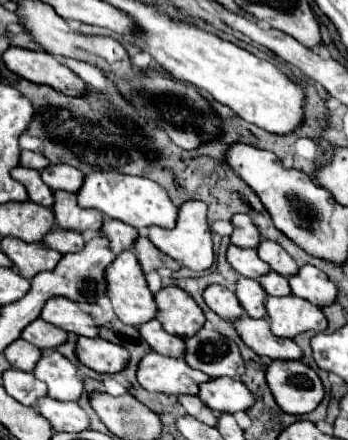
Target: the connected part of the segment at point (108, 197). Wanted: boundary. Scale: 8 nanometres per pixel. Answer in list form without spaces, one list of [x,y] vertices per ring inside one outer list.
[[[90,173],[84,179],[82,189],[78,191],[78,205],[80,207],[90,207],[106,213],[110,219],[120,219],[122,223],[128,223],[136,229],[158,225],[164,229],[174,229],[176,217],[178,217],[178,207],[172,205],[168,193],[154,181],[146,177],[130,177],[130,175],[120,175],[120,173]]]

